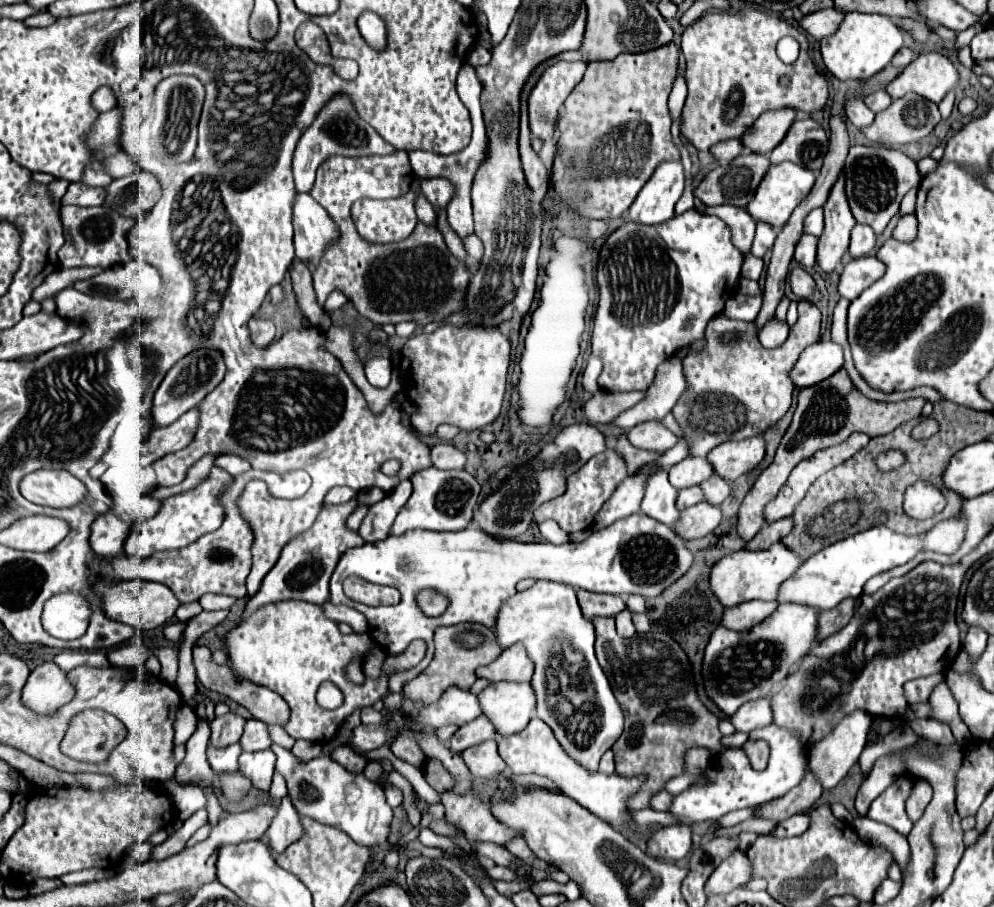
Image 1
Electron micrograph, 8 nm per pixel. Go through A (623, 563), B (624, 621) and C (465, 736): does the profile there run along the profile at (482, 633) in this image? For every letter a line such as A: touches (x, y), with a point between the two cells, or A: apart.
A: touches (434, 644)
B: apart
C: apart

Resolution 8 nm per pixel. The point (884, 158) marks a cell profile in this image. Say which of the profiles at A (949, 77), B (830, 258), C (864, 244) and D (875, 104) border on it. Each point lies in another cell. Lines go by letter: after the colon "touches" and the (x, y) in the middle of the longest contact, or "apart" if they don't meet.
A: apart
B: touches (847, 199)
C: touches (868, 225)
D: apart

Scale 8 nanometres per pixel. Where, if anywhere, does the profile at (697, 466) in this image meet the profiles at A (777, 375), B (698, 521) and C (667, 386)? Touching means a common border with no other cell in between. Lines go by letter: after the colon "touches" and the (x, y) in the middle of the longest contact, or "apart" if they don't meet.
A: touches (698, 455)
B: apart
C: apart

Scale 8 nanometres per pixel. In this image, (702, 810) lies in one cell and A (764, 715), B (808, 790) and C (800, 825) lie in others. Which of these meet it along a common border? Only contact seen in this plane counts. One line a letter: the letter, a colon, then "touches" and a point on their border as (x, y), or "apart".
A: touches (760, 727)
B: touches (787, 792)
C: apart

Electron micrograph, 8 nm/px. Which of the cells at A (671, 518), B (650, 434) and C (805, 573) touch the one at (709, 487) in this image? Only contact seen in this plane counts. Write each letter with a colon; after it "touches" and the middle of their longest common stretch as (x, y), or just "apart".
A: apart
B: apart
C: apart

